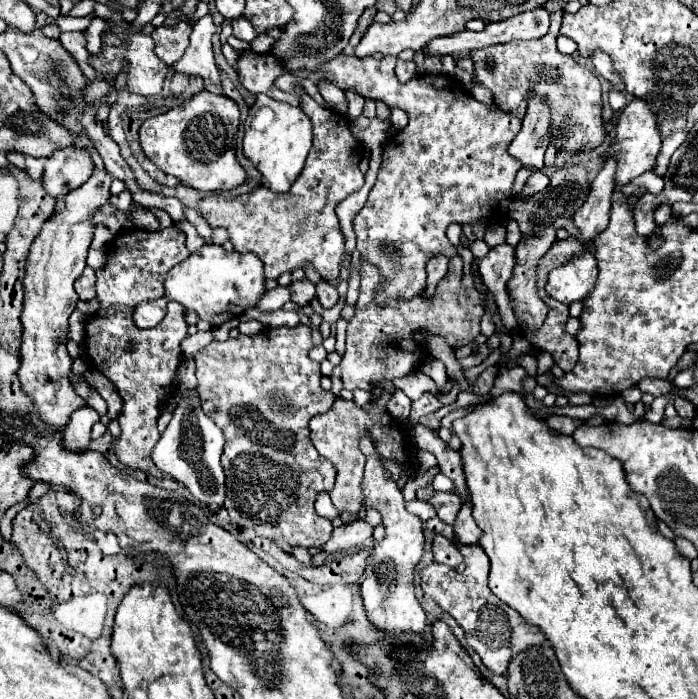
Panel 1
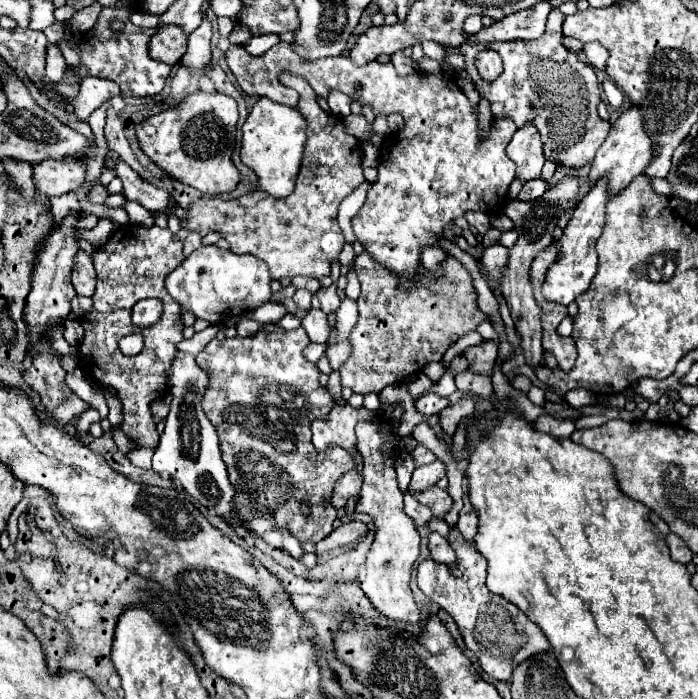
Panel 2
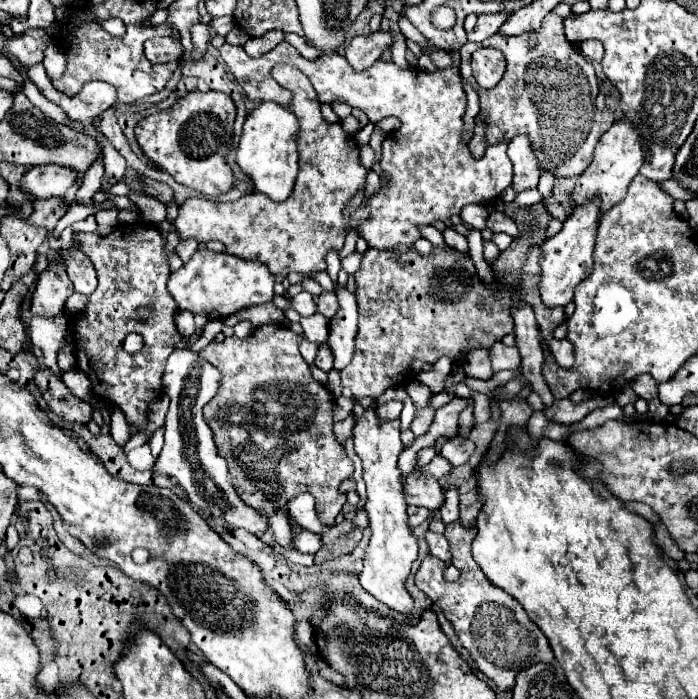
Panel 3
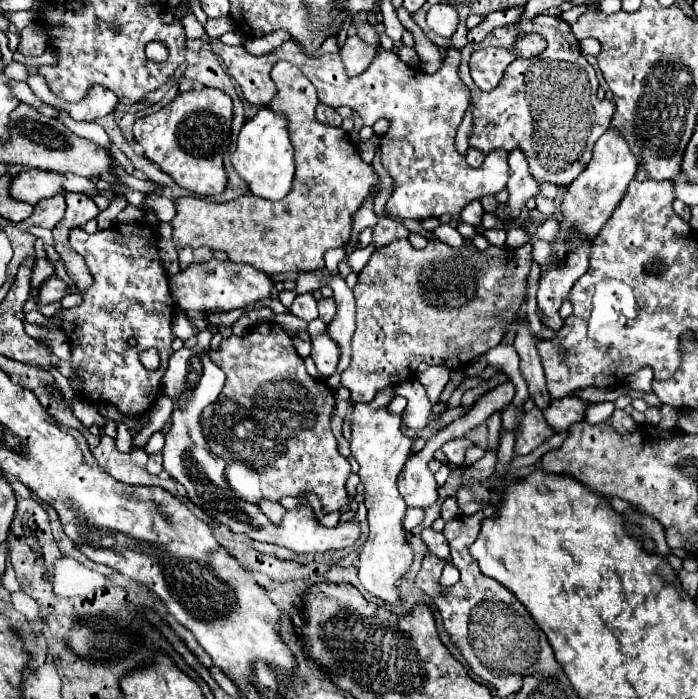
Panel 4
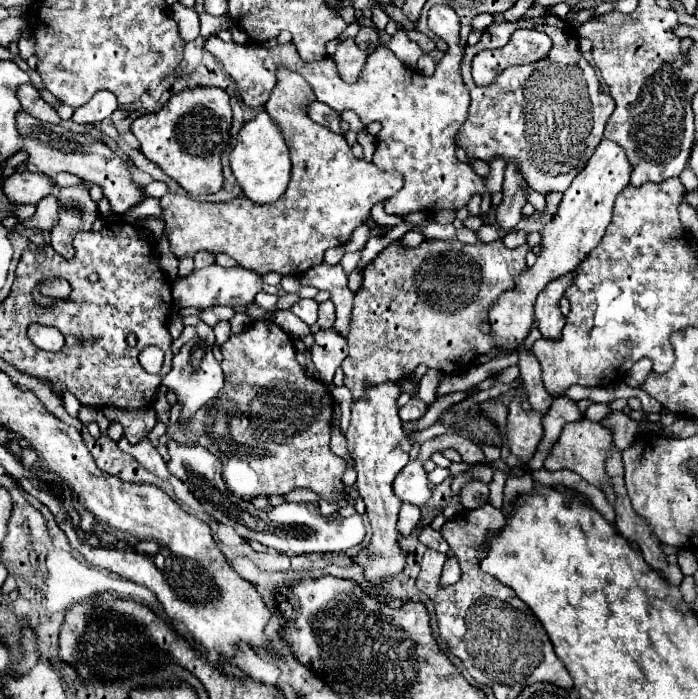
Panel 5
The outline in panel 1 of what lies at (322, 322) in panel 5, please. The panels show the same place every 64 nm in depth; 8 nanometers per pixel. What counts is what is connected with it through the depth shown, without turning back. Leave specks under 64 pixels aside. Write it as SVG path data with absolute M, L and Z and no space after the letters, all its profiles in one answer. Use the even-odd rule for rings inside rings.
M320 280L320 282L316 284L316 298L318 298L318 302L322 304L322 308L332 308L332 306L338 302L340 296L338 296L336 286Z

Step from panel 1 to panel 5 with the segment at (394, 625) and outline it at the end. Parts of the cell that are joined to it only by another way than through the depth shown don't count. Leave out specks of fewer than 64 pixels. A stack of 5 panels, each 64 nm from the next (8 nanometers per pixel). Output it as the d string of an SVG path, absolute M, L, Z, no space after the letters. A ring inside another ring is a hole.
M384 382L384 384L368 384L364 396L352 402L352 418L346 432L346 448L356 462L356 490L366 504L366 516L372 526L372 542L366 550L358 554L358 564L364 566L366 578L370 582L384 580L386 576L396 576L404 568L404 552L398 548L398 510L400 498L396 498L392 490L392 482L396 474L408 464L408 452L400 446L400 440L406 438L402 432L402 422L398 416L396 400L400 396L400 384Z

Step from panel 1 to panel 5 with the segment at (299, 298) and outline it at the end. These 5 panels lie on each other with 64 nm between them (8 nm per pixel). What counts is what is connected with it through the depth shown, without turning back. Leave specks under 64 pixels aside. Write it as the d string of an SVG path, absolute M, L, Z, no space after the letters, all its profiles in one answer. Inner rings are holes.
M302 298L298 304L294 304L294 308L292 308L292 312L302 320L302 322L306 322L308 326L312 326L312 324L316 324L316 310L318 310L318 304L314 302L314 300L306 300L306 298Z

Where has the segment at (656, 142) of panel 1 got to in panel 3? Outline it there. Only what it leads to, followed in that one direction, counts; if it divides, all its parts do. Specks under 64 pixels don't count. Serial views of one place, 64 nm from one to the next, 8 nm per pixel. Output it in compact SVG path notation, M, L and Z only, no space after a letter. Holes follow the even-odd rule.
M616 120L616 124L596 144L594 160L582 172L578 184L574 186L574 190L570 194L570 204L576 208L580 204L586 204L588 200L598 198L600 200L600 218L602 218L602 214L608 208L612 208L620 200L624 200L624 192L628 192L628 184L638 174L642 164L644 164L644 152L640 150L640 140L638 140L636 130L632 130L632 124L628 120Z

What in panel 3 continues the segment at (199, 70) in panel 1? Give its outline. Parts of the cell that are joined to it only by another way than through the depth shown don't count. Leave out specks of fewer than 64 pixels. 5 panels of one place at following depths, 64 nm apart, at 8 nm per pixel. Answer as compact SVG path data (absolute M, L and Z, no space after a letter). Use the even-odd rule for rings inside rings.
M192 24L190 26L190 34L192 34L192 44L196 48L198 54L206 52L206 44L210 40L210 30L206 24Z

